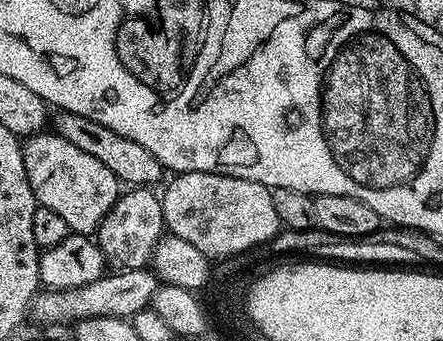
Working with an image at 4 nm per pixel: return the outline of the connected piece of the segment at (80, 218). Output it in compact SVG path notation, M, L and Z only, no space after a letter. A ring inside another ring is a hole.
M43 130L23 143L24 168L28 170L28 182L39 205L53 210L68 222L71 233L97 233L100 222L112 210L120 195L120 182L104 162L84 154L72 146L68 138L53 130Z

